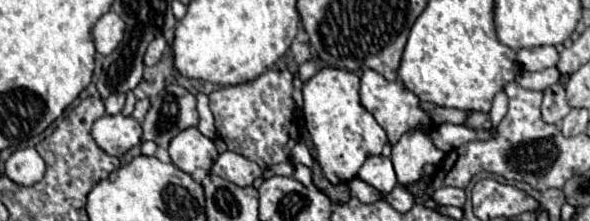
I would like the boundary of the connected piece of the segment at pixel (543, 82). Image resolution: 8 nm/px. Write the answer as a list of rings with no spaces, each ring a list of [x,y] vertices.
[[[555,67],[551,69],[545,69],[545,71],[539,71],[539,73],[529,73],[529,71],[523,71],[515,77],[515,81],[525,87],[525,89],[537,89],[537,91],[543,91],[547,89],[549,85],[557,83],[559,81],[559,71]]]

